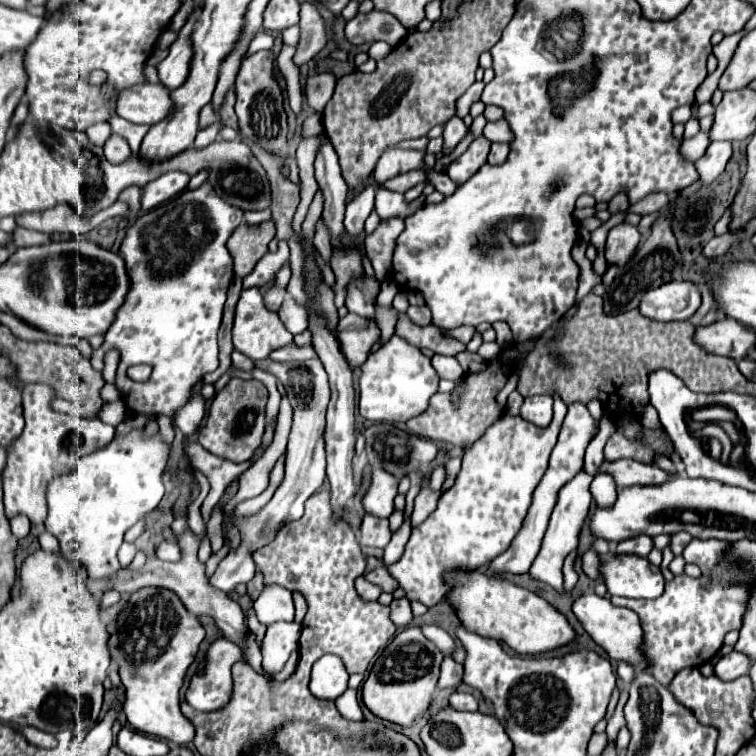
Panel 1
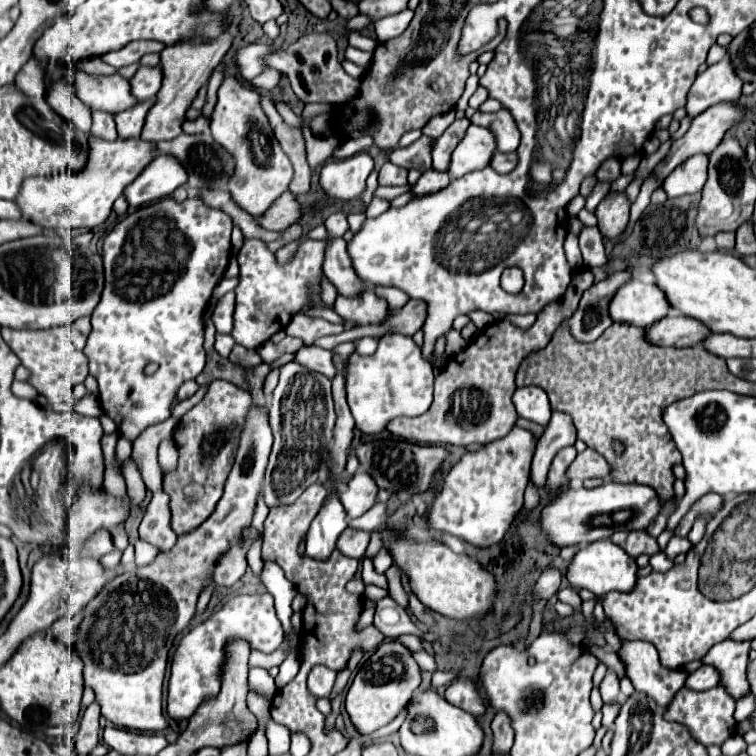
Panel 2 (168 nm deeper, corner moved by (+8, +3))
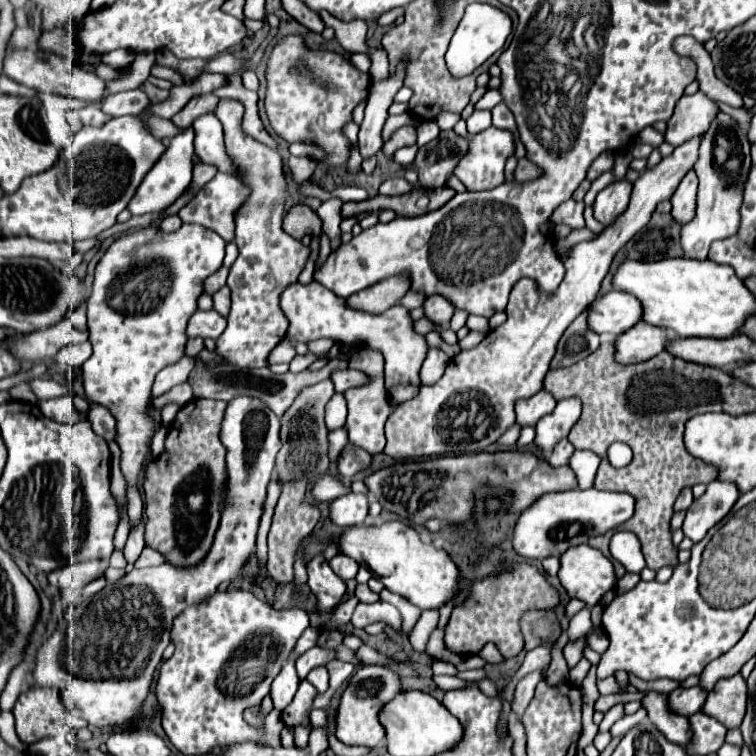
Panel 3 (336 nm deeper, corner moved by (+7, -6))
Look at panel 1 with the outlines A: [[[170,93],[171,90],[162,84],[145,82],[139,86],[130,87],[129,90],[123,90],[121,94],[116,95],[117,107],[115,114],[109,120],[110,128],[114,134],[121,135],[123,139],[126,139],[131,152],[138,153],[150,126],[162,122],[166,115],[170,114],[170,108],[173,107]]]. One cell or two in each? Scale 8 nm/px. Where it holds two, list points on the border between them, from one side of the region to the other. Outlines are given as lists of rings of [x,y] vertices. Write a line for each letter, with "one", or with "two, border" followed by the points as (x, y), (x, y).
A: two, border (115, 114), (137, 124), (149, 126)

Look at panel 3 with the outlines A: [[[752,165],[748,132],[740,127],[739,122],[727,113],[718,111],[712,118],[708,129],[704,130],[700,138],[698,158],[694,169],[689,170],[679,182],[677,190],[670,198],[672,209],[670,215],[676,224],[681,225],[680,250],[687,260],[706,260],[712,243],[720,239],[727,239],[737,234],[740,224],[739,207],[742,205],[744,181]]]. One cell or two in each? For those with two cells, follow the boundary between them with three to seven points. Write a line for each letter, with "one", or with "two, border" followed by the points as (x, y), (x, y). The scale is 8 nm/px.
A: two, border (694, 169), (697, 178), (695, 212), (690, 220), (681, 225)

